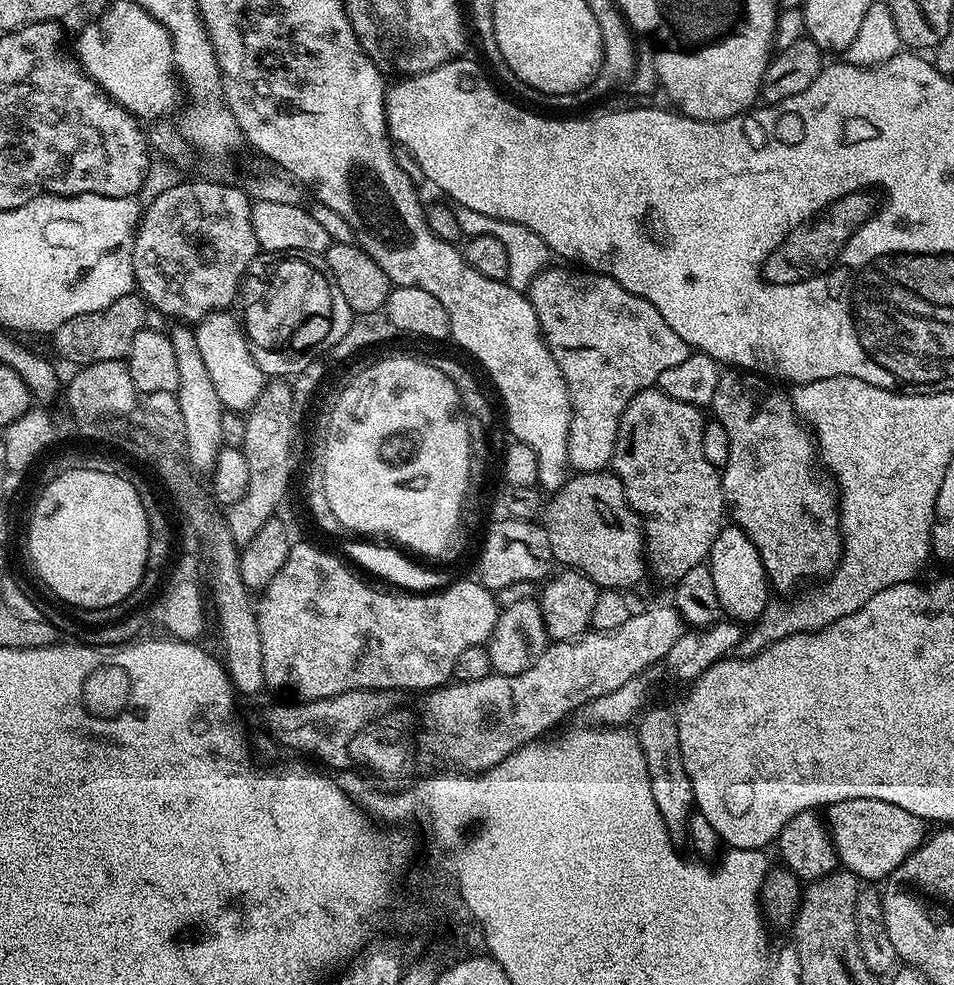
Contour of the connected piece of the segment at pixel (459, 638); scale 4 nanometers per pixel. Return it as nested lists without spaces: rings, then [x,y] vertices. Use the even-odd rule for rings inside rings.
[[[293,543],[282,570],[263,588],[261,596],[264,597],[258,600],[256,617],[262,634],[265,685],[276,692],[285,692],[288,695],[285,697],[293,701],[321,700],[363,688],[405,688],[408,692],[424,694],[449,683],[458,654],[470,650],[470,646],[487,645],[494,634],[502,609],[493,589],[485,588],[479,579],[457,579],[440,591],[427,594],[383,592],[359,580],[351,572],[353,569],[337,556],[312,544]]]

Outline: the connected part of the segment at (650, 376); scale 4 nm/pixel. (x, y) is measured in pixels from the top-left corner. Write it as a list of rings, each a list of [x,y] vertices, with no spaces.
[[[549,266],[538,273],[532,279],[532,285],[526,289],[526,295],[534,306],[540,333],[544,335],[554,362],[558,362],[558,370],[562,370],[562,378],[572,399],[568,435],[569,465],[576,472],[603,472],[611,465],[618,426],[630,398],[644,388],[653,387],[662,370],[670,370],[670,366],[686,362],[690,346],[678,338],[670,326],[666,326],[666,318],[658,314],[653,304],[646,302],[646,298],[638,298],[638,294],[630,294],[630,290],[618,286],[614,278],[591,270],[575,272],[572,266],[560,267],[564,268]]]

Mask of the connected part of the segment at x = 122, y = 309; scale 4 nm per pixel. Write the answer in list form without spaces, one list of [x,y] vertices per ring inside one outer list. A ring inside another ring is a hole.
[[[129,294],[118,298],[106,310],[94,310],[94,314],[78,314],[78,318],[70,318],[70,322],[62,322],[55,332],[51,333],[50,340],[56,343],[56,348],[68,360],[73,360],[73,365],[83,366],[94,362],[106,362],[107,360],[127,361],[130,354],[130,346],[134,343],[134,334],[138,334],[145,328],[144,314],[146,301],[139,294]]]

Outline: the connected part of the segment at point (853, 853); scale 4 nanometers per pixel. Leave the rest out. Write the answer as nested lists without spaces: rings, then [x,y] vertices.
[[[850,798],[846,802],[829,804],[826,823],[836,848],[837,861],[864,882],[887,880],[895,868],[914,854],[914,850],[924,845],[930,832],[929,825],[922,818],[910,814],[910,810],[902,810],[902,806],[878,798]]]

